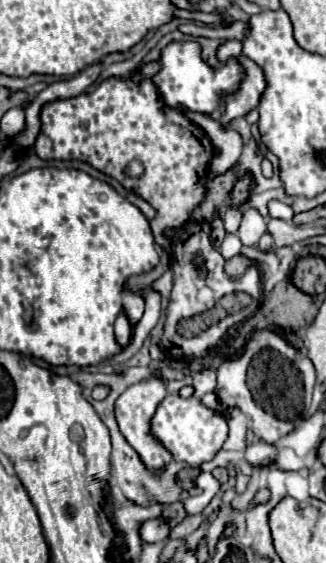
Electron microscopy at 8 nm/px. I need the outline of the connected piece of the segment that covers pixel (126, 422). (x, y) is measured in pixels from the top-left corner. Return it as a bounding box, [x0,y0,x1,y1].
[116,374,174,476]

